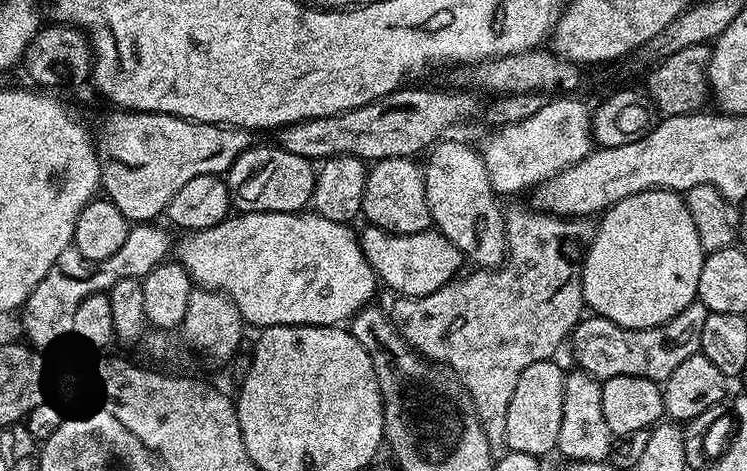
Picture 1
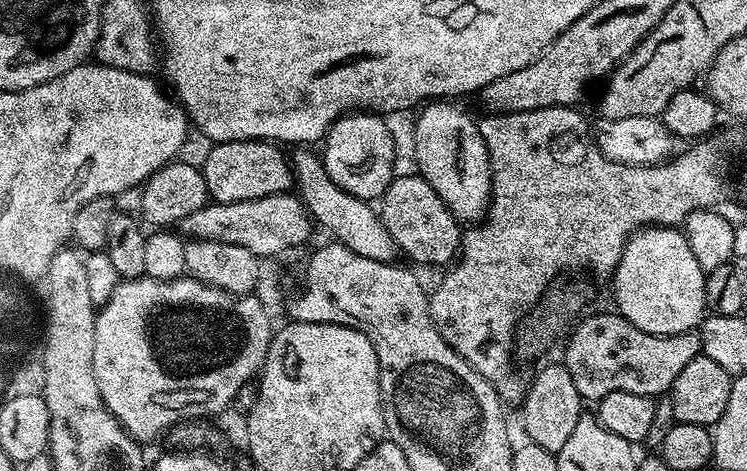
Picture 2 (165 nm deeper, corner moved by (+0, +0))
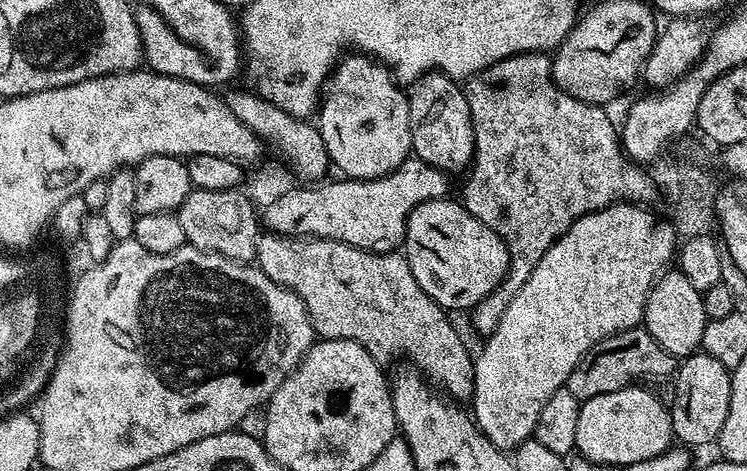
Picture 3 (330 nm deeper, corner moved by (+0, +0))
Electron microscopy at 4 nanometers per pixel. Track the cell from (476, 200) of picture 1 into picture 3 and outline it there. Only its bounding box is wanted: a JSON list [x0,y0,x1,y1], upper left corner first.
[407,72,476,174]

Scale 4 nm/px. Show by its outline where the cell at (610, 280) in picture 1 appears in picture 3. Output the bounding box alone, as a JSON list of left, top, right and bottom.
[643,270,709,358]

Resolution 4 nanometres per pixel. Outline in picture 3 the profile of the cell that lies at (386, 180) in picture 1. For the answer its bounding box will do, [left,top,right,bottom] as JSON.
[402,198,510,310]

